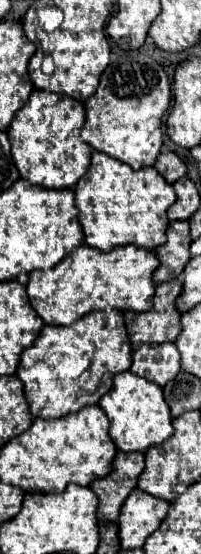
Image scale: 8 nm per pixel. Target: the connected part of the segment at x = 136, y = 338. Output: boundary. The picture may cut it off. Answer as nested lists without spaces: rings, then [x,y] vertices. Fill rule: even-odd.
[[[182,280],[158,284],[154,308],[148,312],[124,312],[126,328],[134,346],[174,342],[182,330],[176,298],[182,292]]]

